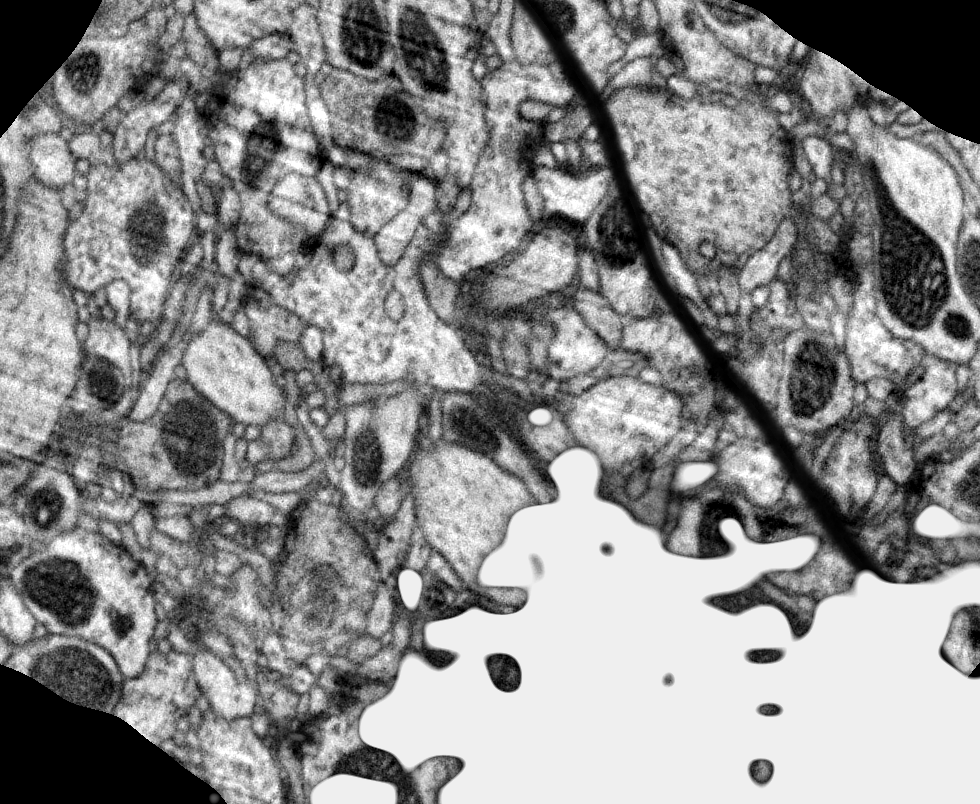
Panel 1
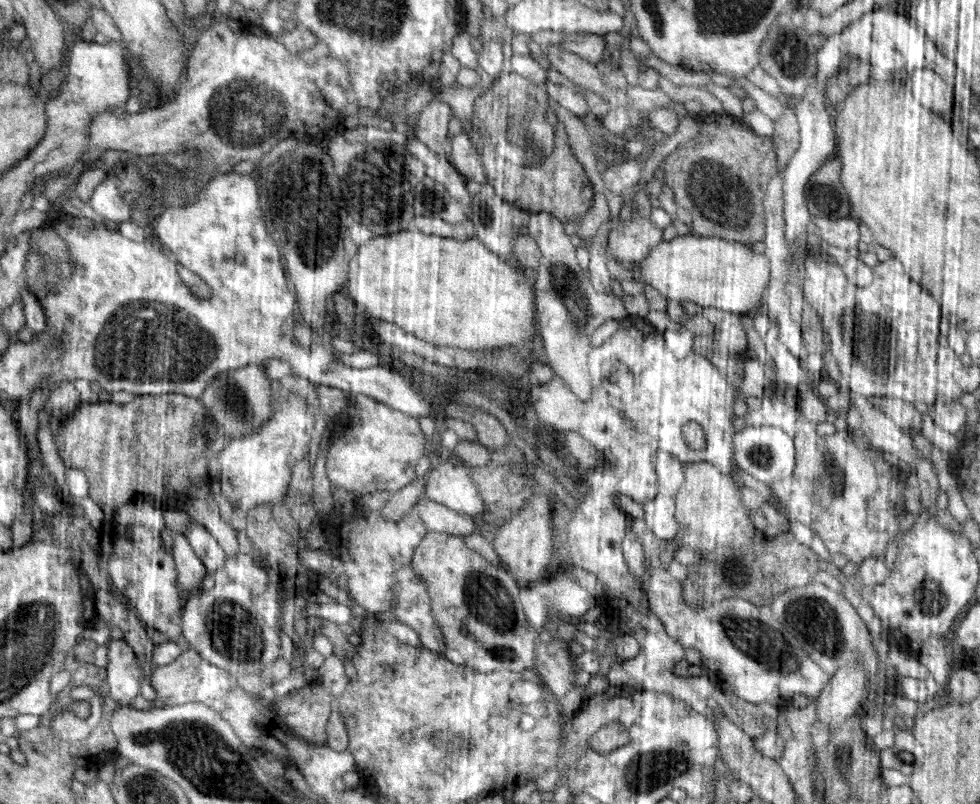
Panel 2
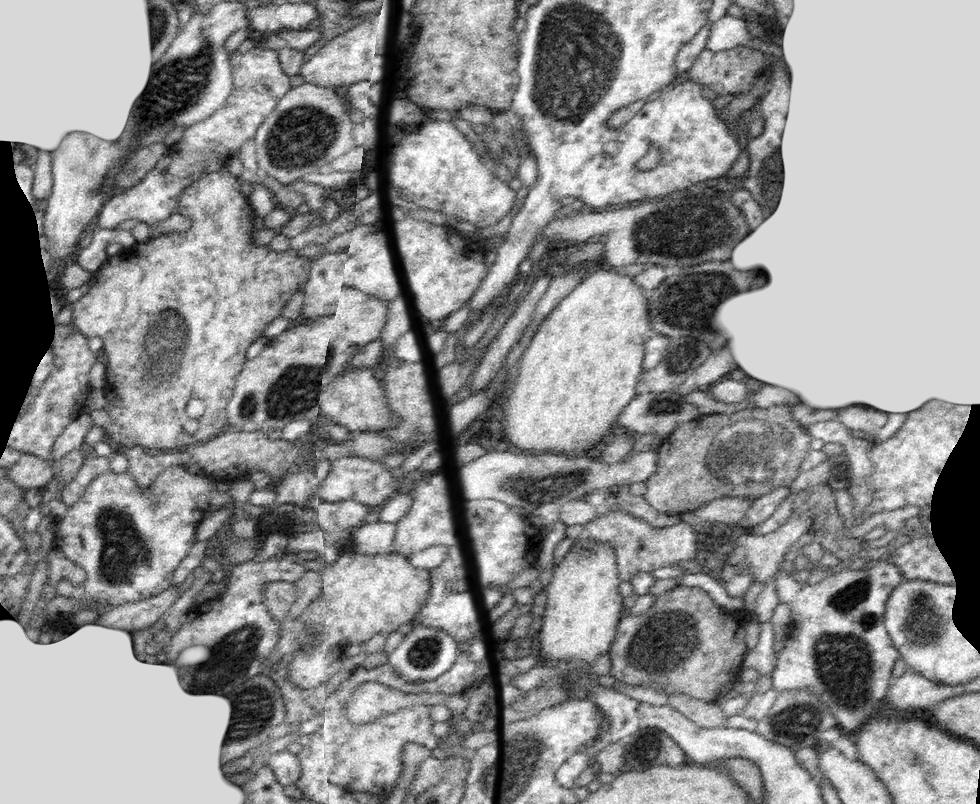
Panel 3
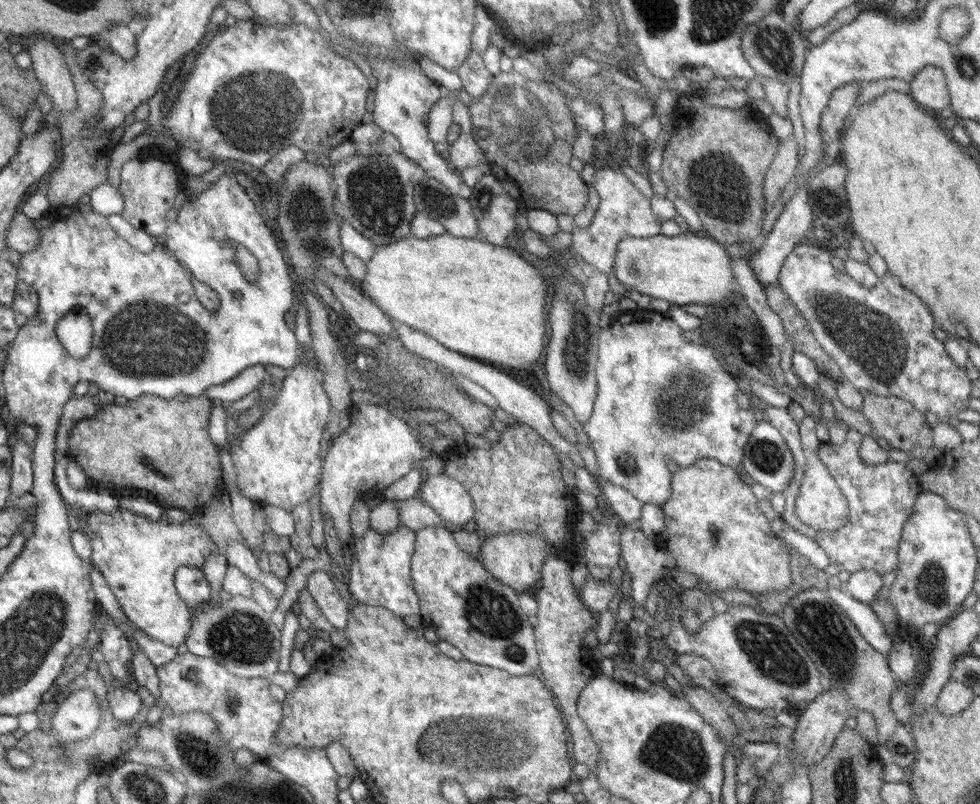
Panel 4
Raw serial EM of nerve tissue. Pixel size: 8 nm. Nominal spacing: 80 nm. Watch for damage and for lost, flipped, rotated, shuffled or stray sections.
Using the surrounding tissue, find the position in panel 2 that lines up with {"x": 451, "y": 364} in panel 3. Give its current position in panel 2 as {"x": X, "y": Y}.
{"x": 464, "y": 420}

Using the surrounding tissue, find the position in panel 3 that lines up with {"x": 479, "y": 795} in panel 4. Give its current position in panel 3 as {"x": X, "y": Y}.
{"x": 109, "y": 359}

